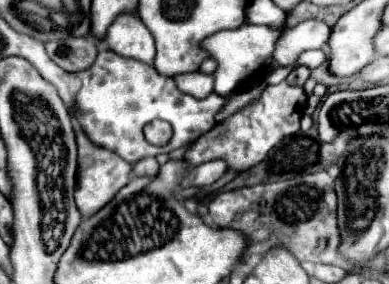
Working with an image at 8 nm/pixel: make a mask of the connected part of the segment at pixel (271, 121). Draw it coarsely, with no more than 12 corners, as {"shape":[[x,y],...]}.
{"shape":[[286,80],[200,136],[184,160],[260,164],[300,130],[306,92]]}

